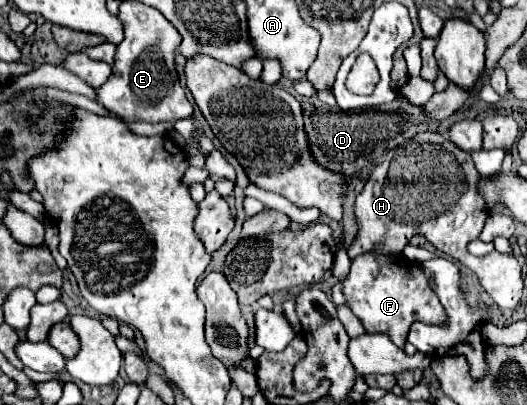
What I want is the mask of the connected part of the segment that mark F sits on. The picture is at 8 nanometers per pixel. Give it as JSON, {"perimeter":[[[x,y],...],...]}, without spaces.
{"perimeter":[[[361,254],[353,260],[351,272],[343,280],[343,294],[353,314],[361,320],[367,332],[387,334],[399,348],[407,340],[409,326],[413,322],[441,324],[445,320],[441,302],[435,292],[429,288],[427,276],[421,272],[417,262],[401,256],[379,256],[379,254]]]}

